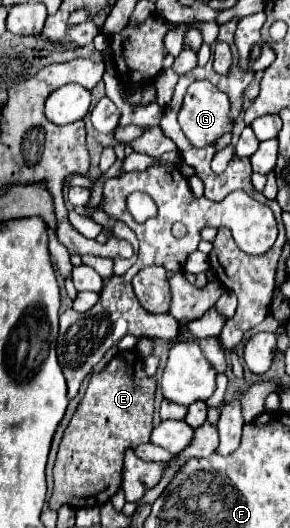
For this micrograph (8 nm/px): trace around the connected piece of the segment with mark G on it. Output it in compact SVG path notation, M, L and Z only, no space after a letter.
M196 81L188 87L178 111L178 123L194 147L206 147L232 131L228 121L228 97L210 81Z

